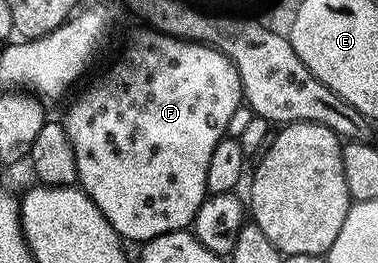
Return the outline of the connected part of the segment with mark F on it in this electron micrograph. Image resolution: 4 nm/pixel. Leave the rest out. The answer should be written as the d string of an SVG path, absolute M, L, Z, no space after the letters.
M143 28L136 30L128 38L120 59L97 80L93 86L88 86L72 102L72 107L62 115L62 121L66 130L66 136L74 148L74 160L76 161L76 177L79 189L91 198L97 208L106 216L106 220L115 228L121 239L128 238L135 244L149 242L163 234L169 234L175 230L191 227L196 219L198 208L208 194L208 169L210 168L210 156L214 156L214 148L229 133L228 125L236 114L236 109L242 106L244 89L240 83L238 68L221 50L214 46L203 46L200 42L187 42L181 38L171 38L158 30Z

